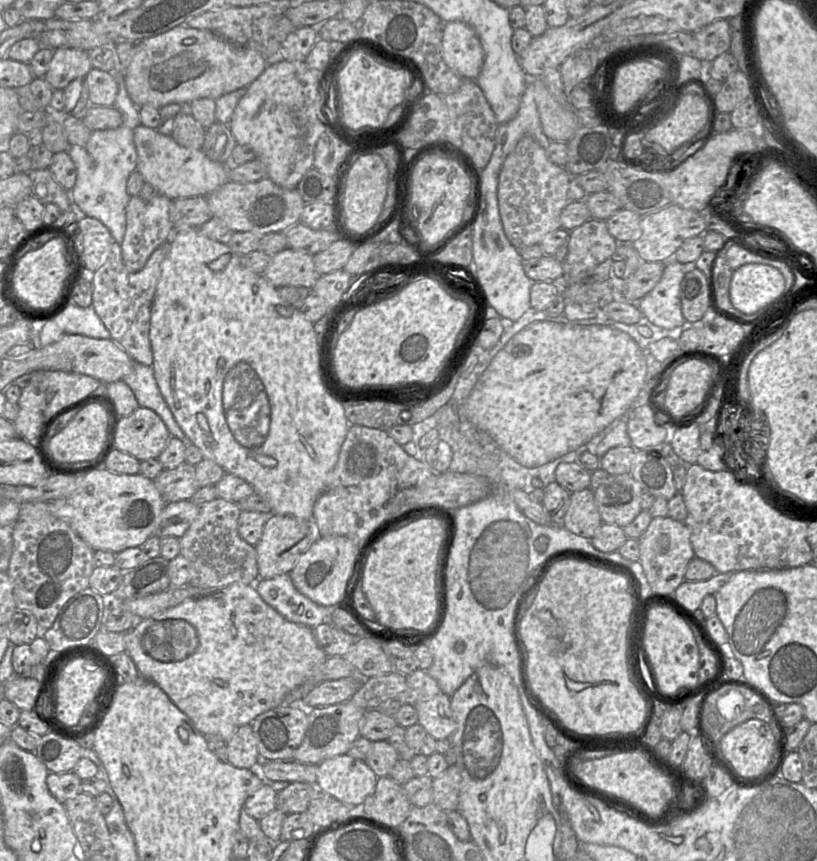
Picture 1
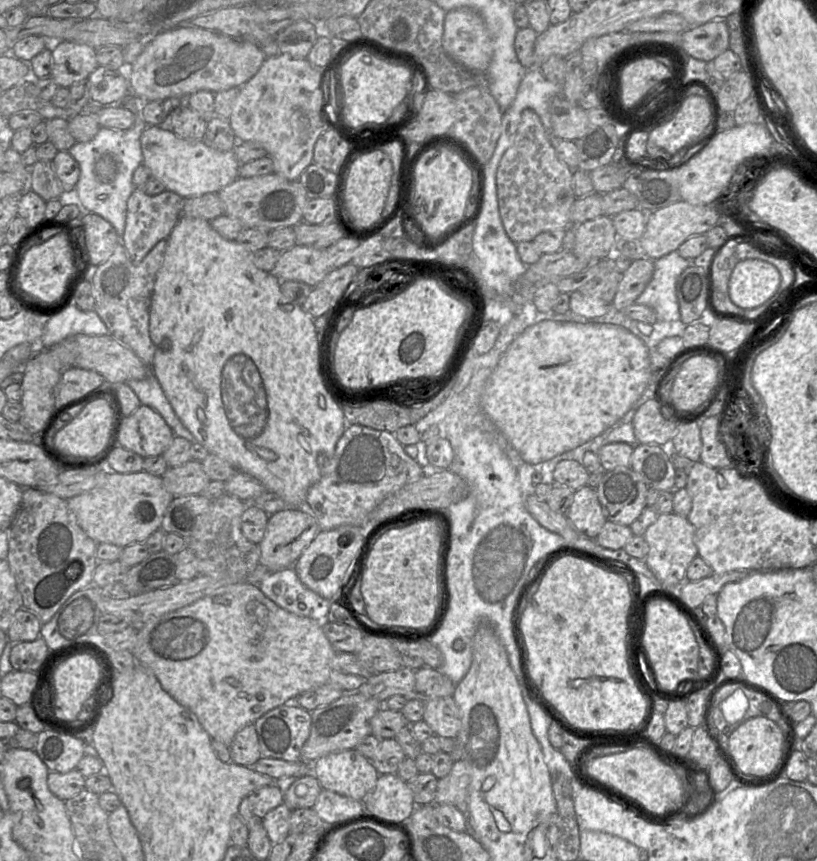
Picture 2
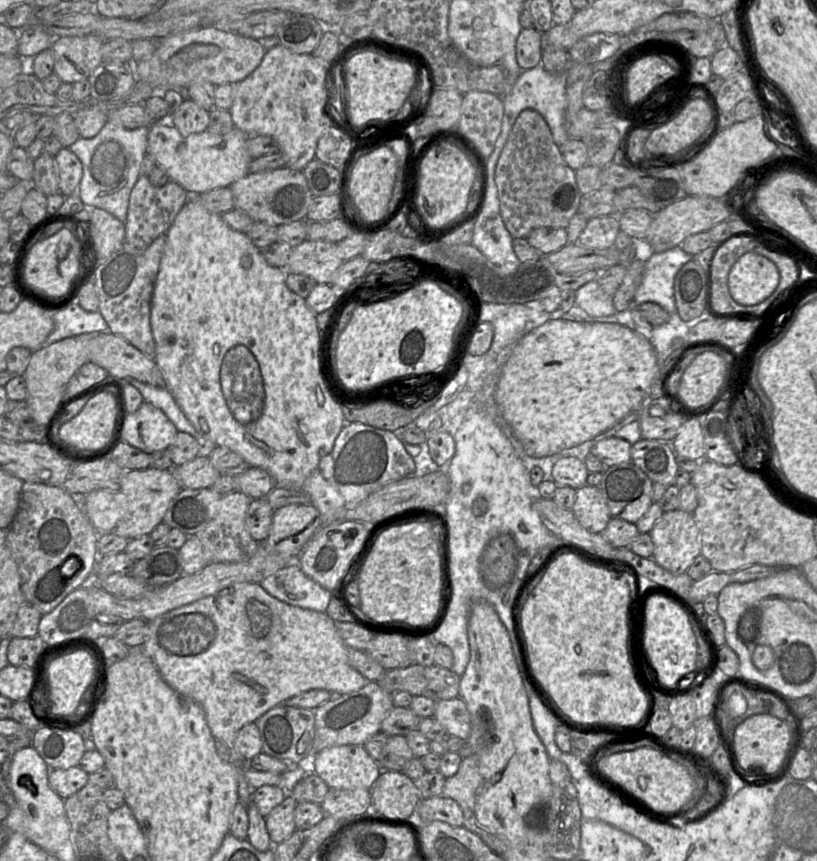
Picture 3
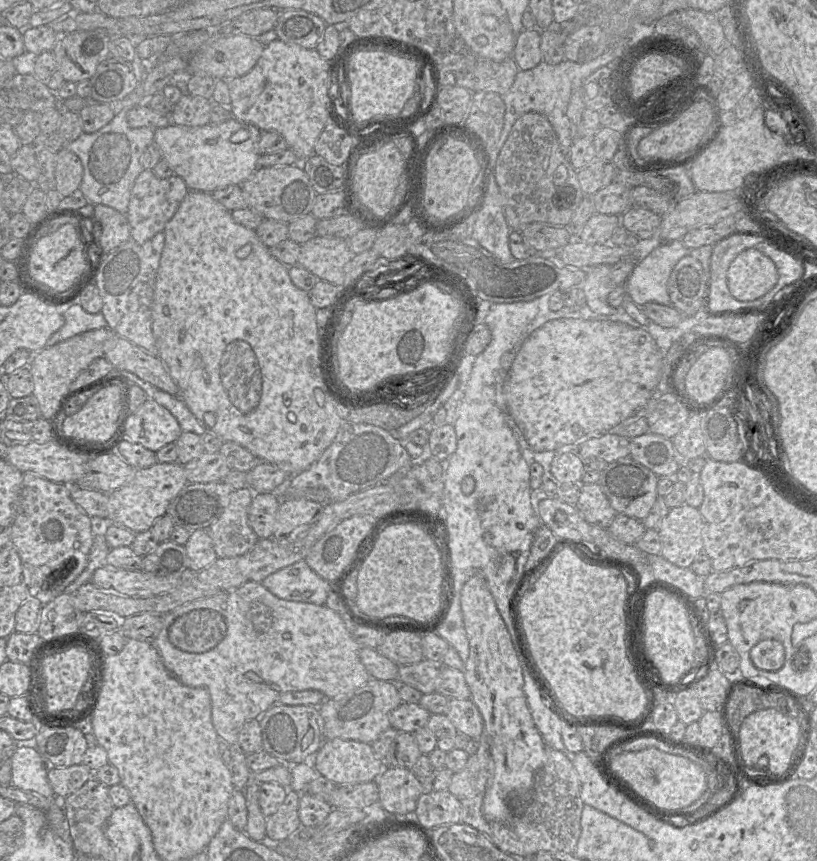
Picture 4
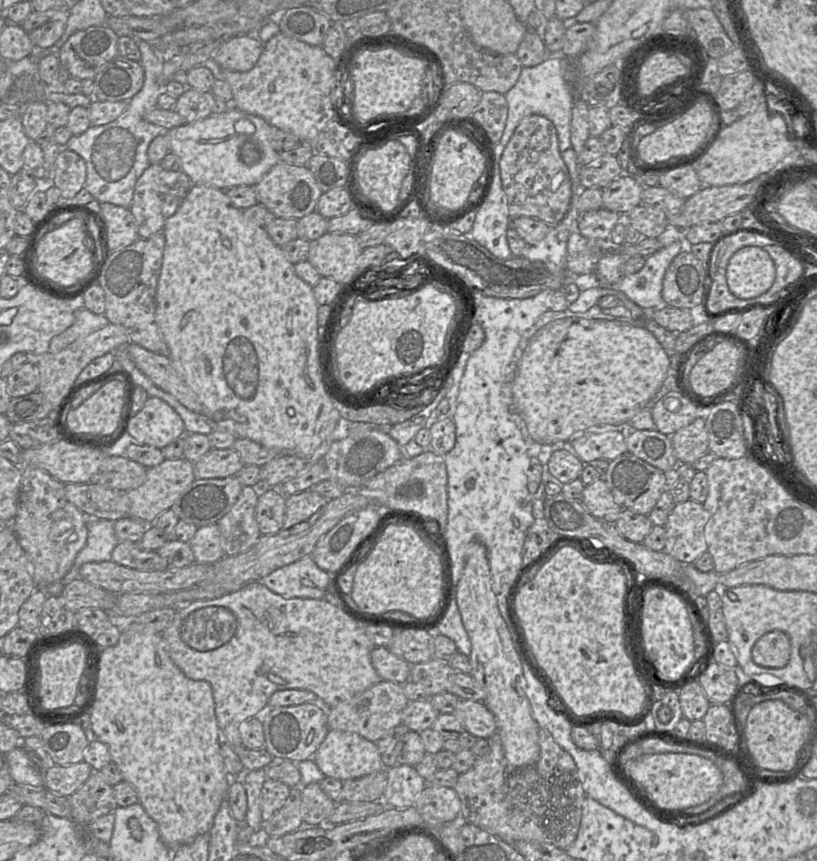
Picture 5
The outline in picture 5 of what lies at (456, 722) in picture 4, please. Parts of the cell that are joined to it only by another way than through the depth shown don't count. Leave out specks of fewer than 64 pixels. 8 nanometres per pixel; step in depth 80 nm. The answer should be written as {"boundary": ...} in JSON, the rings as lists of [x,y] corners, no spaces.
{"boundary":[[[460,699],[453,714],[477,738],[488,739],[497,732],[496,719],[482,701]]]}

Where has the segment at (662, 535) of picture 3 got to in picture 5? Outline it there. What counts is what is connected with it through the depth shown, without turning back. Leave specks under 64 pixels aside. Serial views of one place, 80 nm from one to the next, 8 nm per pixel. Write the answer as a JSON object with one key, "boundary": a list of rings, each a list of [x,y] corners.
{"boundary":[[[689,499],[676,504],[664,525],[664,552],[682,564],[693,564],[707,552],[705,527],[709,519],[710,513],[703,503]]]}

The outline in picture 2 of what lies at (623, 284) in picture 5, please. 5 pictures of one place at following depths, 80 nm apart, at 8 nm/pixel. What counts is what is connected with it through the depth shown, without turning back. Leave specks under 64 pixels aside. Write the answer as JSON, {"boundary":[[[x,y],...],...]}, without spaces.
{"boundary":[[[677,250],[654,260],[653,276],[635,303],[651,307],[657,321],[679,320],[676,283],[681,273],[692,264],[693,260],[681,257]]]}

